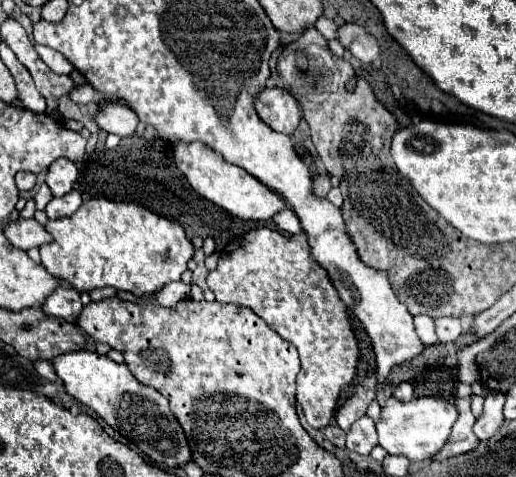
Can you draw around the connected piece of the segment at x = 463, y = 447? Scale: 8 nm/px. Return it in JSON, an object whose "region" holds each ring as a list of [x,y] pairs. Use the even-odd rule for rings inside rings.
{"region":[[[470,398],[460,400],[458,402],[458,422],[454,424],[454,430],[452,430],[446,446],[442,446],[442,450],[438,450],[438,454],[434,454],[434,460],[448,460],[452,456],[474,450],[478,444],[478,438],[472,432],[474,420],[476,418],[470,414]]]}

